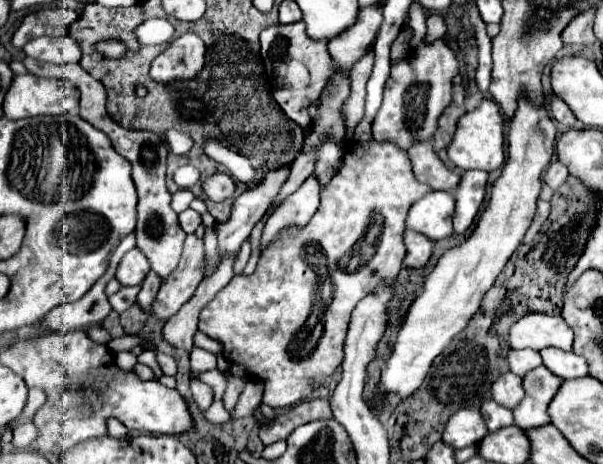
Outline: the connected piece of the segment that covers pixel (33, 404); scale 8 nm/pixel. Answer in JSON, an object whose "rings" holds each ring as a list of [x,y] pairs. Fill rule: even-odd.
{"rings":[[[30,388],[30,392],[28,392],[28,404],[24,408],[24,414],[16,422],[28,422],[34,416],[34,412],[42,406],[42,402],[46,402],[46,396],[38,388]]]}

